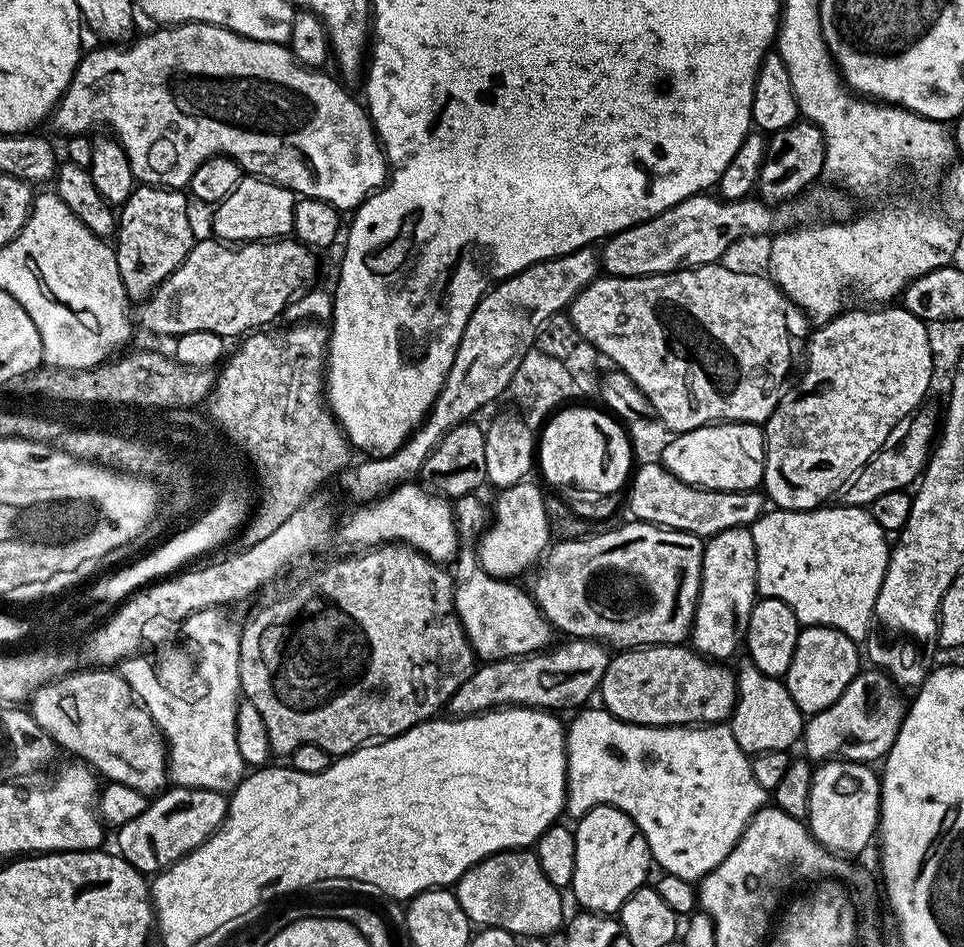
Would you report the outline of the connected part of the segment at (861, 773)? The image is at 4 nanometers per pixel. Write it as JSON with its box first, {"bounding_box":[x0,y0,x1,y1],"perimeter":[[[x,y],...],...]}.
{"bounding_box":[806,758,880,858],"perimeter":[[[833,758],[825,760],[812,773],[810,788],[810,810],[806,817],[808,831],[823,846],[845,858],[853,858],[868,843],[873,843],[880,822],[880,776],[877,769],[867,764],[859,764],[857,760],[841,760]]]}

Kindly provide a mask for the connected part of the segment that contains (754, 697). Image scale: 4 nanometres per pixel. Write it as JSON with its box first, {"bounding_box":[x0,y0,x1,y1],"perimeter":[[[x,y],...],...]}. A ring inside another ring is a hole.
{"bounding_box":[730,662,806,752],"perimeter":[[[750,662],[738,668],[736,678],[736,705],[730,717],[734,742],[743,752],[788,752],[791,744],[801,739],[806,723],[805,713],[790,698],[788,685],[783,679],[762,674]]]}

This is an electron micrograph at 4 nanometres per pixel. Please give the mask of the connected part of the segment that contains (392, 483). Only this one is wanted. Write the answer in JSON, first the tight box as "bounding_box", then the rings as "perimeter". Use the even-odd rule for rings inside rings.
{"bounding_box":[342,246,601,502],"perimeter":[[[589,246],[579,248],[576,252],[559,256],[553,260],[543,260],[541,264],[530,266],[513,276],[507,276],[495,286],[489,287],[466,322],[466,330],[456,347],[454,362],[450,366],[448,377],[444,380],[438,398],[432,403],[432,409],[425,416],[423,425],[408,437],[406,443],[393,456],[364,458],[361,459],[362,462],[357,468],[355,466],[349,467],[342,476],[344,478],[344,488],[348,491],[349,496],[356,499],[356,502],[379,500],[385,492],[392,491],[396,485],[407,484],[413,478],[419,477],[420,467],[423,466],[426,458],[436,449],[438,442],[446,433],[458,424],[471,421],[475,417],[472,415],[479,408],[494,403],[504,391],[509,391],[513,387],[512,380],[515,371],[518,370],[522,358],[526,357],[527,352],[534,348],[536,336],[540,333],[540,328],[546,322],[546,318],[550,318],[556,312],[565,311],[568,305],[576,299],[576,295],[591,280],[601,275],[601,272],[601,257],[595,247]]]}

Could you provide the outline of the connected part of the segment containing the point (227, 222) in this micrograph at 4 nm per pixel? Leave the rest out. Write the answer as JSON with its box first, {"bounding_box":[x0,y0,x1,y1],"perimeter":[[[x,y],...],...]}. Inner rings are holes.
{"bounding_box":[211,174,297,244],"perimeter":[[[251,174],[245,175],[238,182],[238,186],[234,186],[231,194],[211,209],[211,235],[230,244],[249,244],[251,240],[291,237],[297,199],[296,193],[272,180],[262,180]]]}

